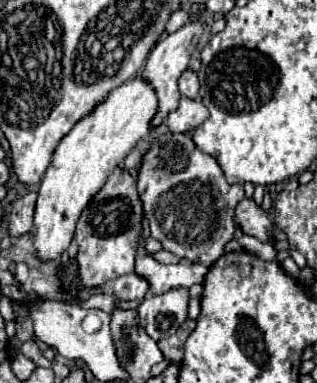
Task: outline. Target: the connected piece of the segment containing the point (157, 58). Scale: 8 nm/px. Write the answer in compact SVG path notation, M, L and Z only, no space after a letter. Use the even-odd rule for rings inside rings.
M193 20L193 22L189 22L187 26L183 26L181 30L169 34L165 40L159 40L157 46L151 50L151 54L149 54L149 58L147 58L147 64L145 64L145 70L143 70L141 78L155 90L155 94L157 94L157 98L159 98L157 114L155 114L153 120L151 120L151 126L153 126L153 128L161 126L161 124L165 122L167 114L173 112L173 110L177 108L179 98L181 98L181 96L179 96L179 90L177 90L177 80L179 80L179 76L187 70L191 52L195 50L201 32L203 32L203 26L201 26L197 20Z

